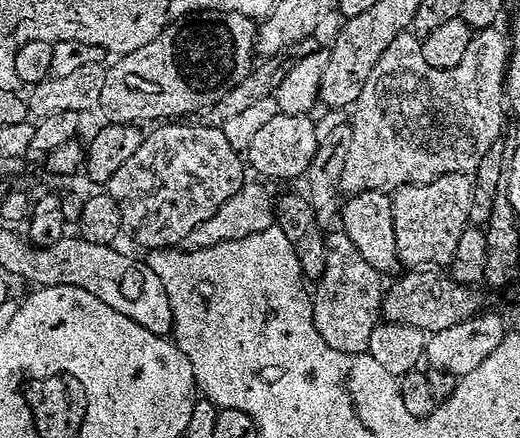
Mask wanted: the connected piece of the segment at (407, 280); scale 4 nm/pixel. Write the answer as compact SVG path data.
M421 267L416 271L407 271L393 286L384 290L381 299L380 316L385 321L394 321L420 329L428 335L438 333L447 327L455 327L455 323L467 321L478 312L477 297L472 288L453 280L441 271L429 267Z

